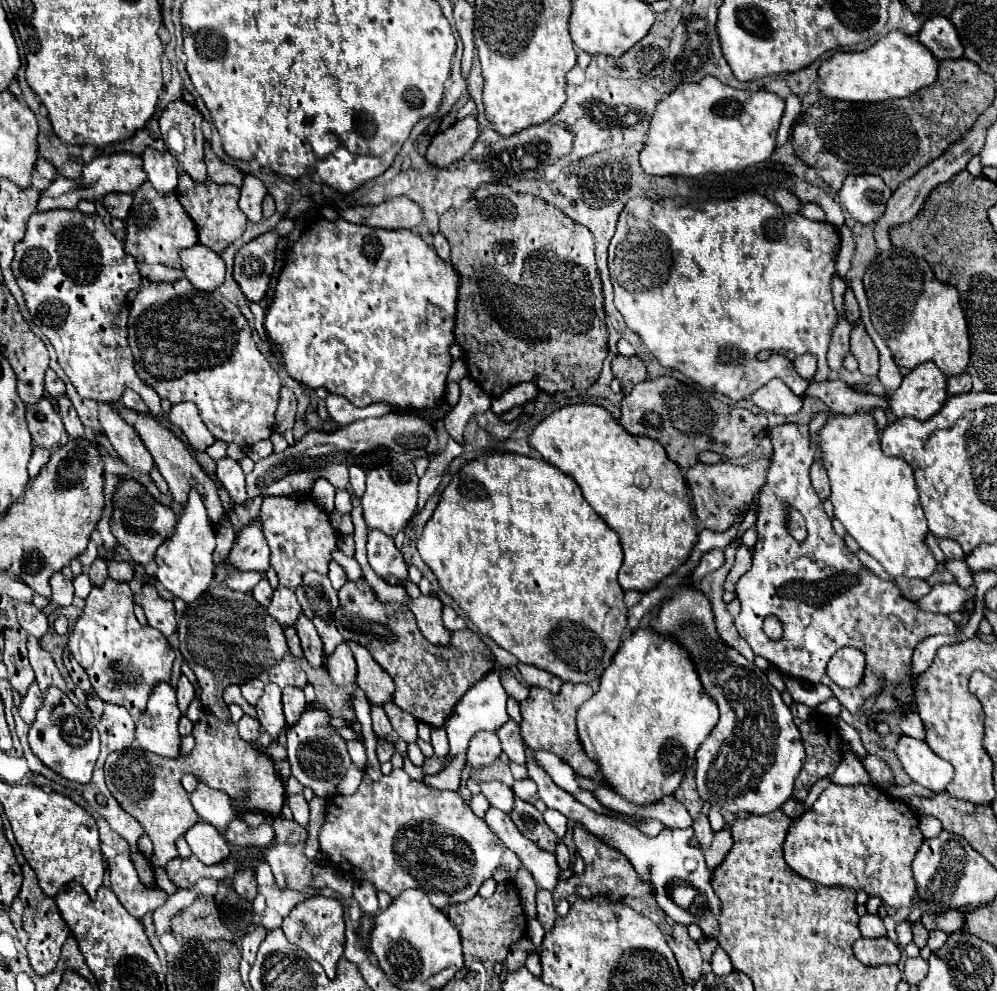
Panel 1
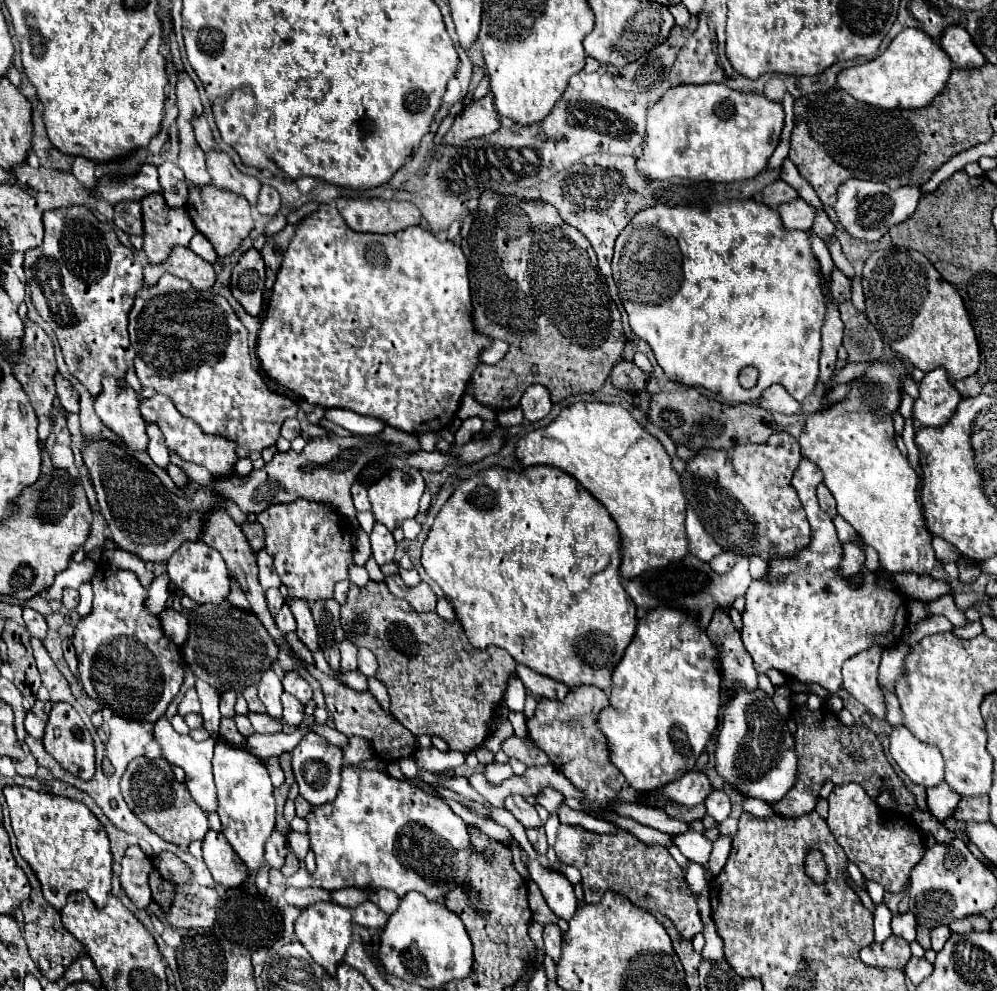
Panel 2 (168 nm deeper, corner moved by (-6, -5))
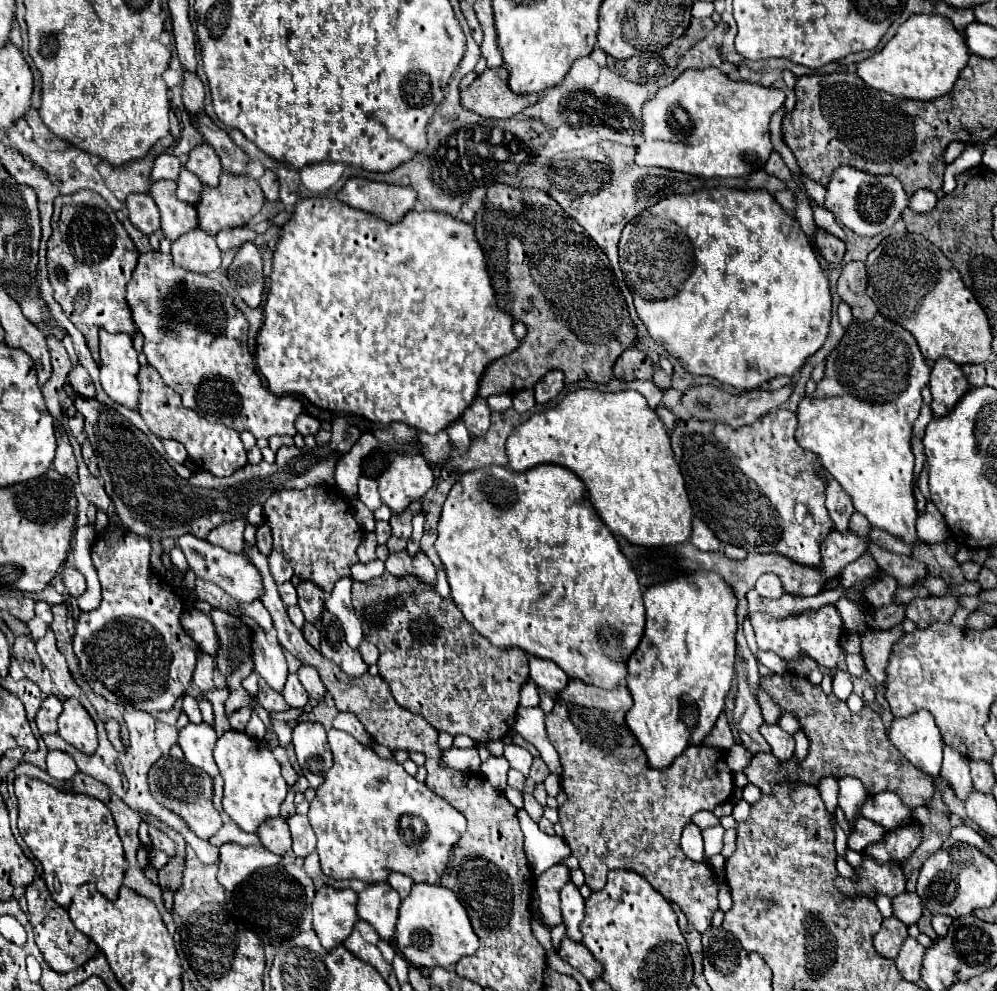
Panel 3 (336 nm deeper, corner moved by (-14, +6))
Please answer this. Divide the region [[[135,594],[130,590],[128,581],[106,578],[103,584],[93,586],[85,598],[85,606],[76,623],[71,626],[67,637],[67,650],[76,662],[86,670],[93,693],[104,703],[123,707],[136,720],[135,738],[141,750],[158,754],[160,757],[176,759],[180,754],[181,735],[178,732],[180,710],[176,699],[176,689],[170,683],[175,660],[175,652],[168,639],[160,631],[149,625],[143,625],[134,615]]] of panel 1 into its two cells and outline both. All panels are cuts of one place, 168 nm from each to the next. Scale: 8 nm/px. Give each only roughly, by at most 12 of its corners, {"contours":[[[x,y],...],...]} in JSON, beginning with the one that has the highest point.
{"contours":[[[128,581],[93,586],[67,637],[93,693],[137,720],[175,652]],[[159,682],[136,720],[139,748],[183,757],[176,689]]]}

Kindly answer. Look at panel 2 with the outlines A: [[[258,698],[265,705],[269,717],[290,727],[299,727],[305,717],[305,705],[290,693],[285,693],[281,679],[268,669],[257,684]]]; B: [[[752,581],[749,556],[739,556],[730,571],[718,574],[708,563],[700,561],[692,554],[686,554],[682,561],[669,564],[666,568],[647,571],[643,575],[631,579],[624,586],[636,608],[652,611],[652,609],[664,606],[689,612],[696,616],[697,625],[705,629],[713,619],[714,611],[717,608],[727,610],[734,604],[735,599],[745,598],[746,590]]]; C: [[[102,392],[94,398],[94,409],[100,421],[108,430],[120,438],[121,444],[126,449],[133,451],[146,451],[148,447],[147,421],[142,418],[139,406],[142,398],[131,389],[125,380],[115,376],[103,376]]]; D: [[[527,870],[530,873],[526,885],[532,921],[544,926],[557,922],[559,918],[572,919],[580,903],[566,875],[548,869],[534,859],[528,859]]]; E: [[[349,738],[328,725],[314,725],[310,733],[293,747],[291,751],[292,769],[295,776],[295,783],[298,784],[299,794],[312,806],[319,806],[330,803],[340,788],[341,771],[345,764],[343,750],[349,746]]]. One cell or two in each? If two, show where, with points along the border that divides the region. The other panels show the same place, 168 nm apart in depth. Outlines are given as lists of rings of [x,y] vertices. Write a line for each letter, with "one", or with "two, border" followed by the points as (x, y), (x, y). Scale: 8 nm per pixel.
A: two, border (284, 693), (280, 696), (282, 720)
B: one
C: one
D: two, border (529, 880), (537, 886), (547, 906), (558, 918)
E: two, border (311, 732), (317, 732), (342, 750)

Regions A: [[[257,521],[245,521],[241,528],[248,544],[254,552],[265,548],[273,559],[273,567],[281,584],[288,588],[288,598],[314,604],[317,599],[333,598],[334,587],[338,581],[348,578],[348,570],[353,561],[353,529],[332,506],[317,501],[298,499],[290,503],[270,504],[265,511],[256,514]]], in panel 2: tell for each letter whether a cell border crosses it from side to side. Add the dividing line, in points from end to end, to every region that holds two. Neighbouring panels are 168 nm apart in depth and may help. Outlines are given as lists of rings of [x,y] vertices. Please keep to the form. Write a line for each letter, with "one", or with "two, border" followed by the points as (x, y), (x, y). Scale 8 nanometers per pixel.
A: two, border (257, 520), (264, 532), (265, 547)

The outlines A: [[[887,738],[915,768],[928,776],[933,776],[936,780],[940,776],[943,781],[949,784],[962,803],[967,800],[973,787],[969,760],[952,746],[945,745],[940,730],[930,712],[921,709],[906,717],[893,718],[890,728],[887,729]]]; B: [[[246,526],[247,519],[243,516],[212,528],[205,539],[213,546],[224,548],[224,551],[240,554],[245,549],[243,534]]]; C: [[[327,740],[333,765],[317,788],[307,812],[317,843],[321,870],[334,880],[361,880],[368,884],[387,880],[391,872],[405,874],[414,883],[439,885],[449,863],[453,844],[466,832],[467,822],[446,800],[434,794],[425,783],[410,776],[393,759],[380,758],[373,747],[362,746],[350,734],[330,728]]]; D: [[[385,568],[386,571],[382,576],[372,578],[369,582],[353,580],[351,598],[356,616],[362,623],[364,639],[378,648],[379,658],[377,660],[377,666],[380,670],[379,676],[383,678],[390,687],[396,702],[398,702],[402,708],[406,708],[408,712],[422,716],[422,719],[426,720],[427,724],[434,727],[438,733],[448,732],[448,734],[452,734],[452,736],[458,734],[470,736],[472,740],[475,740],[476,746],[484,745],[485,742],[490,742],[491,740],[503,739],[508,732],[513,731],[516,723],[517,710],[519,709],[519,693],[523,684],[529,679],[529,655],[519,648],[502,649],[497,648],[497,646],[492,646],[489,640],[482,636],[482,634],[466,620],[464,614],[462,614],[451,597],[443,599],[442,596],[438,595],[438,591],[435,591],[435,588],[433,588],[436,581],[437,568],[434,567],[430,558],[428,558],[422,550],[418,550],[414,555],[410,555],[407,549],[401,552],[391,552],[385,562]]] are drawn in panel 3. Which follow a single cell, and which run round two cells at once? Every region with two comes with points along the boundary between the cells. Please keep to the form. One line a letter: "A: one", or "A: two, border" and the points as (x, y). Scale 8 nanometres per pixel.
A: two, border (945, 745), (942, 748), (942, 765), (939, 775)
B: one
C: one
D: two, border (386, 571), (398, 576), (406, 574), (416, 575), (432, 586)

